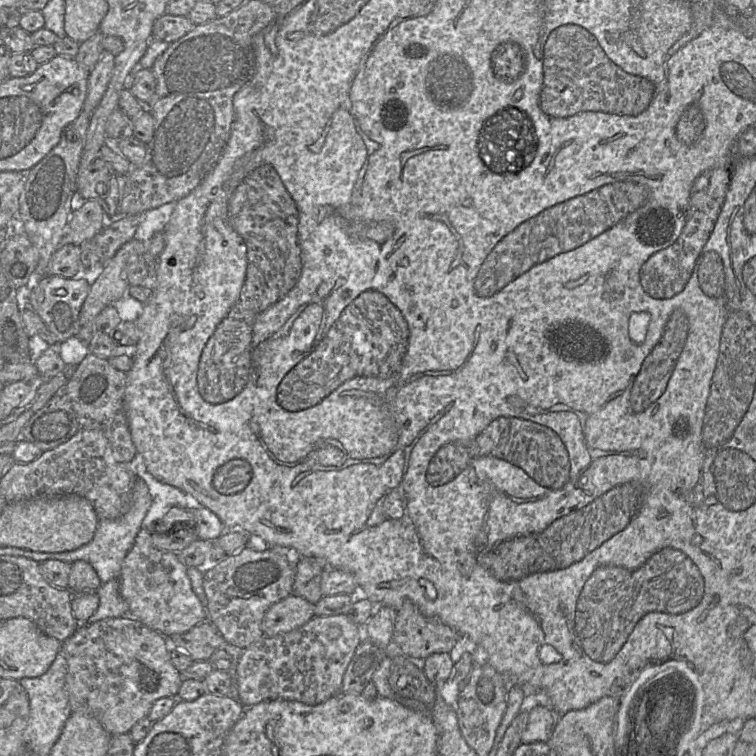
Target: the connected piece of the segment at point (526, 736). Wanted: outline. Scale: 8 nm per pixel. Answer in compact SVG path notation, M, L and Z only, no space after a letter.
M538 705L529 711L521 733L521 743L547 742L557 722L557 716L546 706Z

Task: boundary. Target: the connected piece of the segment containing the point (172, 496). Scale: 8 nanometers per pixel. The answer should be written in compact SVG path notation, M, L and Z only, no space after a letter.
M147 473L140 478L144 479L151 496L151 505L143 519L142 526L148 528L151 532L154 523L162 518L170 508L177 506L193 510L200 506L192 495L175 486L161 482Z

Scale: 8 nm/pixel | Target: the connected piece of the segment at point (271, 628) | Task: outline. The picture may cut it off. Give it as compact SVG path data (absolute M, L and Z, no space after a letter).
M291 593L265 612L262 630L264 636L273 637L299 628L314 616L315 604Z

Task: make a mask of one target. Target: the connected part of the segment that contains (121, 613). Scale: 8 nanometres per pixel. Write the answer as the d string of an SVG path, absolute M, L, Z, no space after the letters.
M118 578L102 583L96 593L99 597L98 608L85 623L94 623L106 618L130 617L128 604L120 593Z

